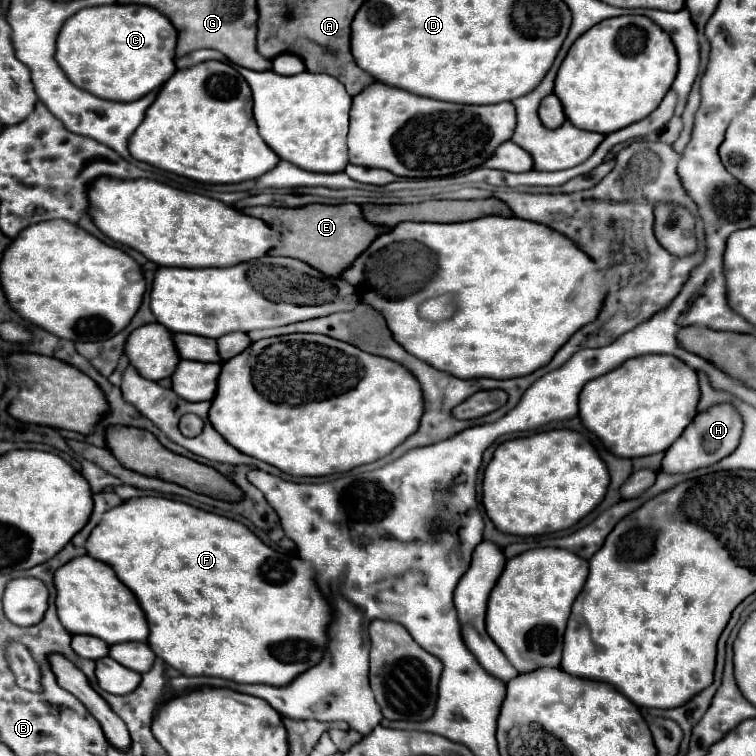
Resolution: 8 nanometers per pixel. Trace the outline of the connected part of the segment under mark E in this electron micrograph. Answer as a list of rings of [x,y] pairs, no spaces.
[[[309,204],[301,208],[277,208],[277,206],[255,206],[243,210],[249,216],[261,218],[269,226],[281,230],[281,242],[269,254],[273,256],[293,256],[309,266],[321,270],[327,276],[341,276],[355,258],[369,248],[369,244],[383,232],[389,232],[389,226],[377,226],[363,218],[363,210],[357,204],[341,206],[323,206]]]

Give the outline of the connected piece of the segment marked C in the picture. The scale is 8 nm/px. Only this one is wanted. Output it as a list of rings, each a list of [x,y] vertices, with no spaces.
[[[139,4],[83,8],[71,16],[57,38],[57,62],[81,90],[105,100],[131,102],[165,84],[175,68],[177,30],[159,10]]]

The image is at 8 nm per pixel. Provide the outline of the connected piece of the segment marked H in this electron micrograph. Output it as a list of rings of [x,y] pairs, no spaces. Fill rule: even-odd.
[[[715,404],[695,416],[695,420],[685,428],[685,432],[679,436],[677,442],[665,452],[661,470],[663,472],[691,472],[703,466],[711,466],[719,462],[721,458],[729,456],[741,440],[741,414],[731,404]]]

